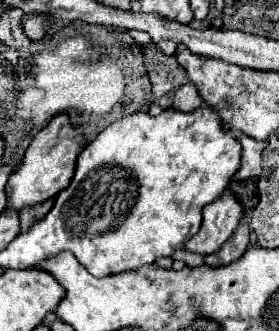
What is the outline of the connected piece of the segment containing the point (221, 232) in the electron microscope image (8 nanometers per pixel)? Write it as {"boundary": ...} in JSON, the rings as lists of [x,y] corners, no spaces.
{"boundary":[[[225,190],[217,200],[203,208],[201,230],[189,242],[185,242],[185,248],[203,256],[217,252],[217,248],[221,248],[223,242],[229,240],[229,236],[235,232],[241,216],[241,204],[235,200],[231,190]]]}

